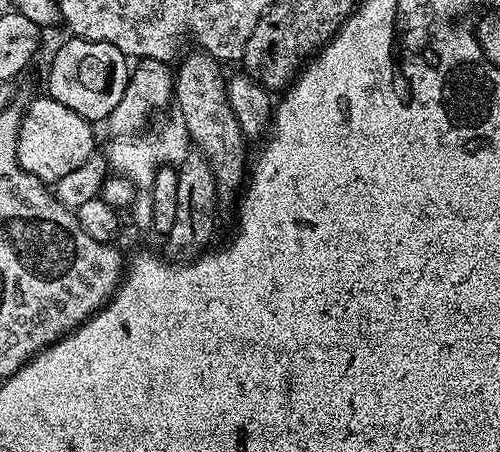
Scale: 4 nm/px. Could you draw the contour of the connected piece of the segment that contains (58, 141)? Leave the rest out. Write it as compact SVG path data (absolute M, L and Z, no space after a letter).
M47 96L36 98L26 106L18 132L18 164L39 182L55 184L62 176L70 176L74 168L93 161L96 134L92 130L93 123L66 108L66 104L58 104L58 100Z

